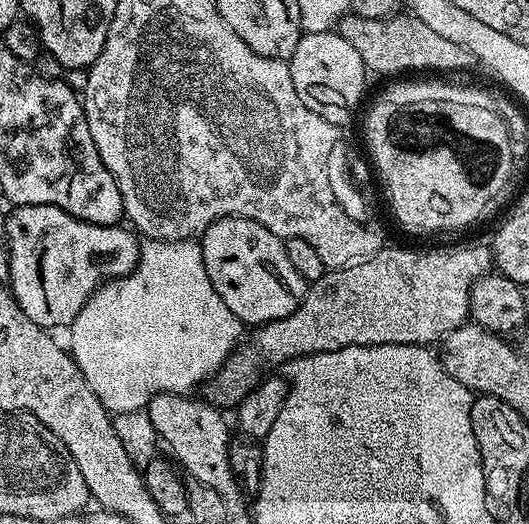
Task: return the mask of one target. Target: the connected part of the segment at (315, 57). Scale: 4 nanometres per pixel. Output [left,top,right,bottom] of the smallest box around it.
[287,31,366,126]

